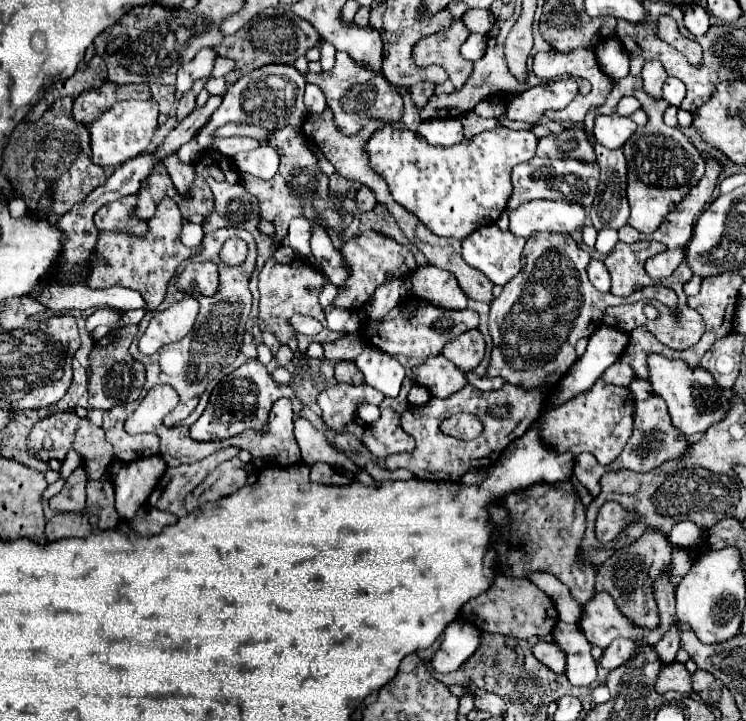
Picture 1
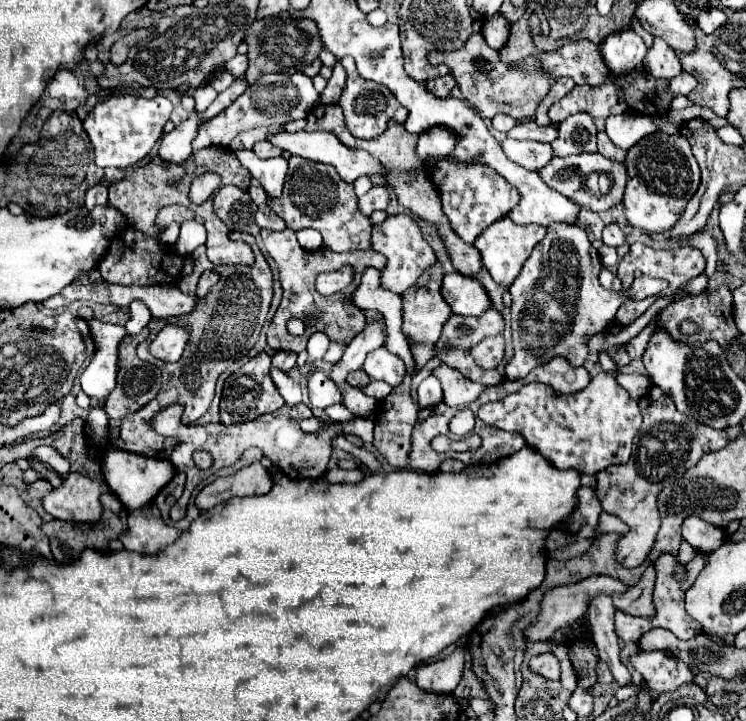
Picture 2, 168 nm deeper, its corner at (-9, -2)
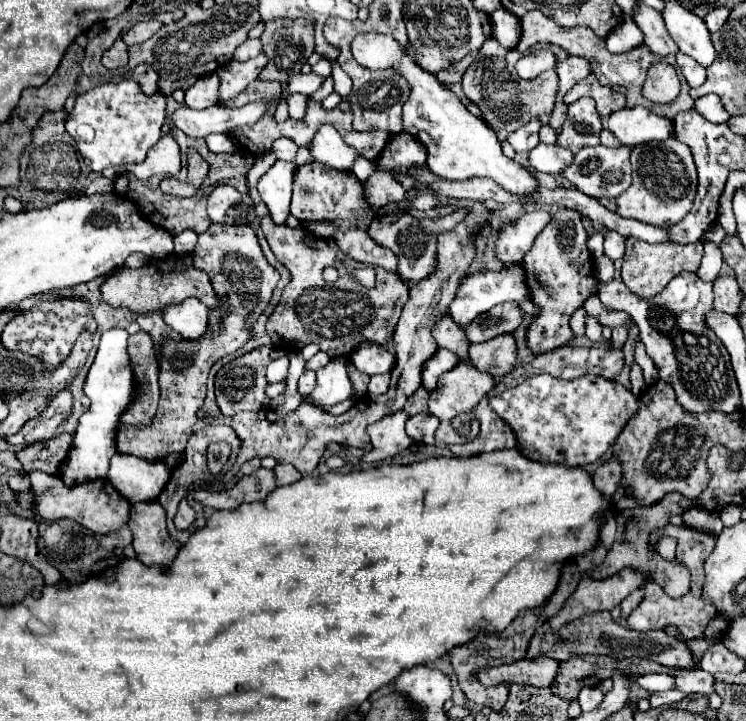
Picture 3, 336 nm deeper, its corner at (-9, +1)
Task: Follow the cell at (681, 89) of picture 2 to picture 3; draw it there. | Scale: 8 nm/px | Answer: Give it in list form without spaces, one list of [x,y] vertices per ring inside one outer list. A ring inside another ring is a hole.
[[[677,52],[677,66],[681,68],[681,72],[687,78],[691,88],[701,86],[705,82],[705,68],[701,64],[697,64],[691,56],[685,56],[685,54]]]

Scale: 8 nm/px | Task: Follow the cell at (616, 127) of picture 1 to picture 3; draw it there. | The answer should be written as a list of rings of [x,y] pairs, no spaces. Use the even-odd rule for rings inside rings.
[[[643,106],[623,108],[609,116],[609,130],[625,146],[639,146],[651,140],[667,140],[673,136],[673,122],[653,114]]]

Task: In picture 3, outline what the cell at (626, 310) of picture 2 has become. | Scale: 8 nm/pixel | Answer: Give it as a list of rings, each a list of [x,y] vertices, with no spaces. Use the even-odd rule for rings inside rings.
[[[629,238],[625,242],[621,276],[623,276],[623,282],[629,286],[631,292],[635,292],[643,298],[651,298],[651,294],[659,294],[659,290],[663,290],[663,286],[667,286],[667,282],[671,278],[675,278],[675,274],[697,272],[701,258],[703,258],[703,242],[695,242],[695,244],[675,244],[675,242],[647,244],[643,240]]]

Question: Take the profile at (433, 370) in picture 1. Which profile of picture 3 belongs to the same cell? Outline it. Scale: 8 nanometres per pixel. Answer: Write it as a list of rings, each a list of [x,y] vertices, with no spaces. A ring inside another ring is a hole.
[[[459,362],[459,366],[455,366],[453,370],[445,372],[441,378],[439,378],[439,384],[437,384],[437,390],[431,392],[429,396],[429,412],[435,414],[439,420],[441,420],[441,426],[437,430],[437,442],[443,442],[443,444],[461,444],[467,440],[461,438],[457,434],[457,430],[451,426],[451,420],[457,416],[457,414],[465,414],[465,412],[471,412],[479,400],[483,396],[489,394],[489,390],[495,386],[495,380],[491,374],[483,374],[479,372],[471,362]]]

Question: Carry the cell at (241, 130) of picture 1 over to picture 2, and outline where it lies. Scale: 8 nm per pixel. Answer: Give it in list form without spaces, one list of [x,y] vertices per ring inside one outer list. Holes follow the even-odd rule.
[[[275,131],[275,133],[267,133],[267,141],[289,151],[291,155],[301,155],[301,157],[311,159],[311,161],[333,165],[337,169],[339,177],[347,183],[353,183],[359,175],[381,175],[383,173],[383,167],[379,165],[379,161],[375,161],[375,157],[371,157],[367,151],[345,147],[333,133],[327,133],[327,131],[313,131],[313,133],[307,133],[307,131],[301,131],[301,133]]]

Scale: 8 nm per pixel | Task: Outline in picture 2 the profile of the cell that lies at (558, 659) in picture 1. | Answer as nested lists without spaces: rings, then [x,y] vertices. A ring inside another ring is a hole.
[[[549,651],[549,653],[543,653],[543,655],[537,655],[529,661],[529,667],[531,671],[547,677],[547,679],[559,679],[561,675],[561,667],[559,667],[559,659]]]

